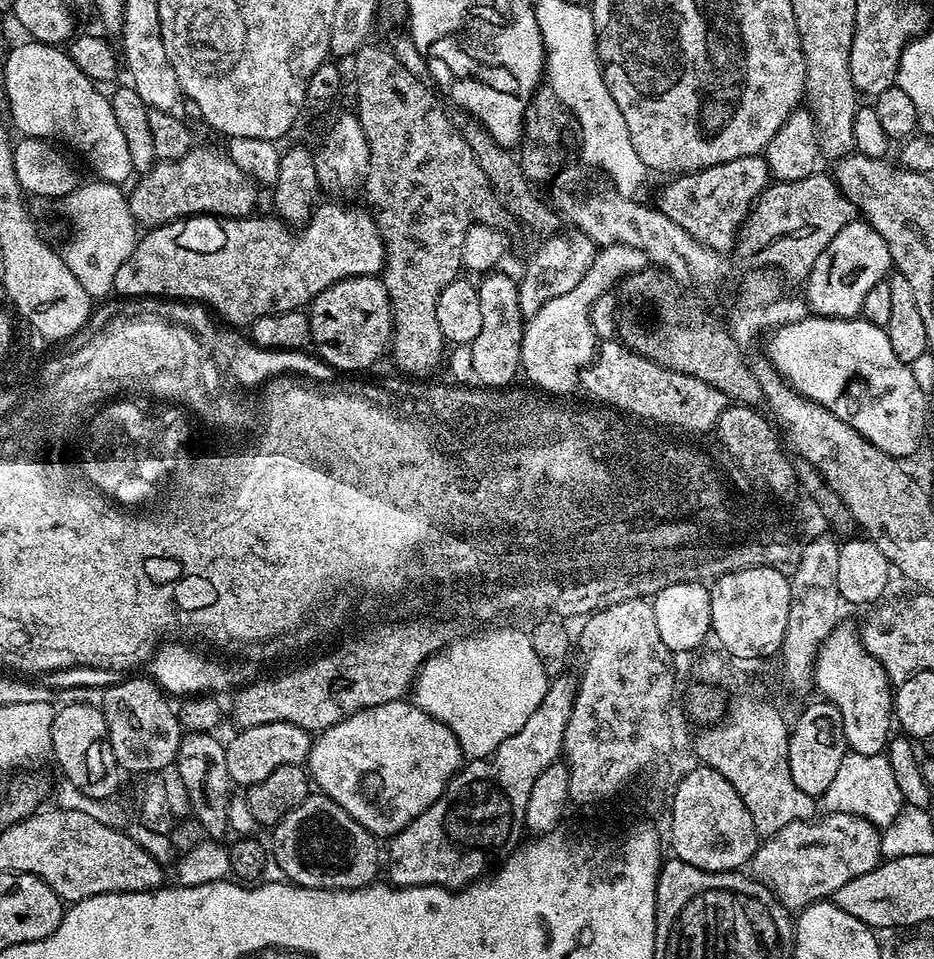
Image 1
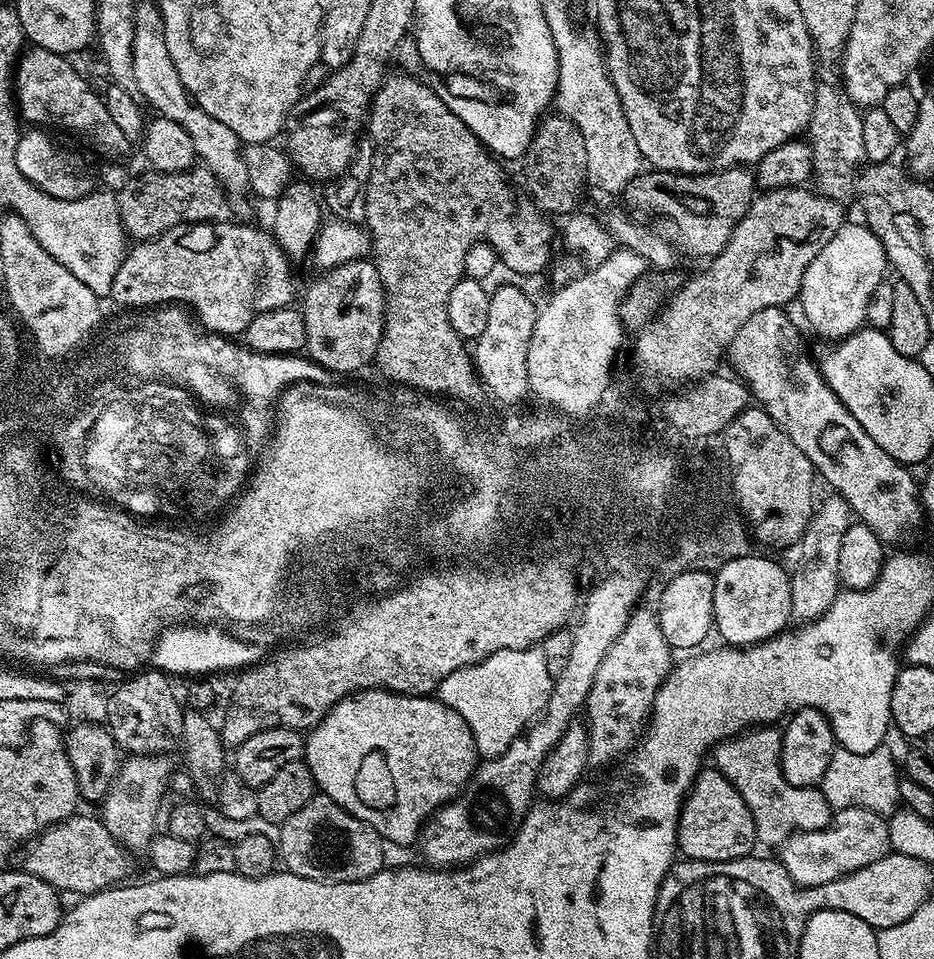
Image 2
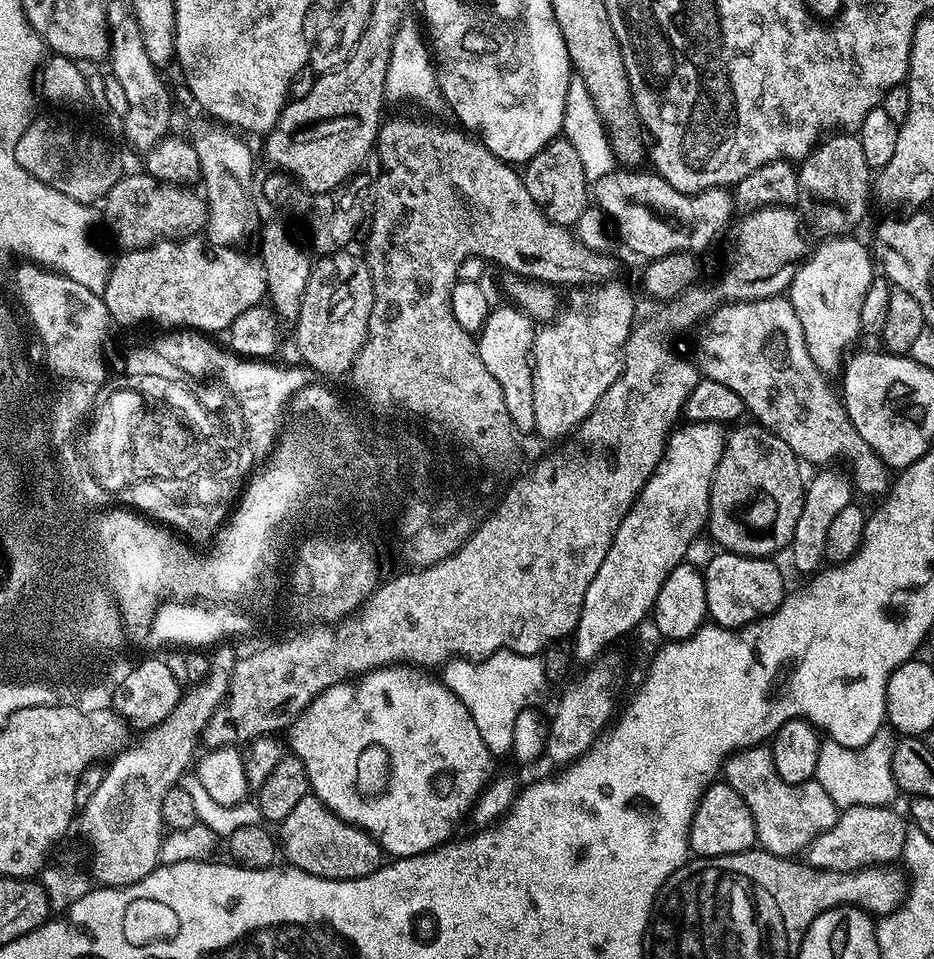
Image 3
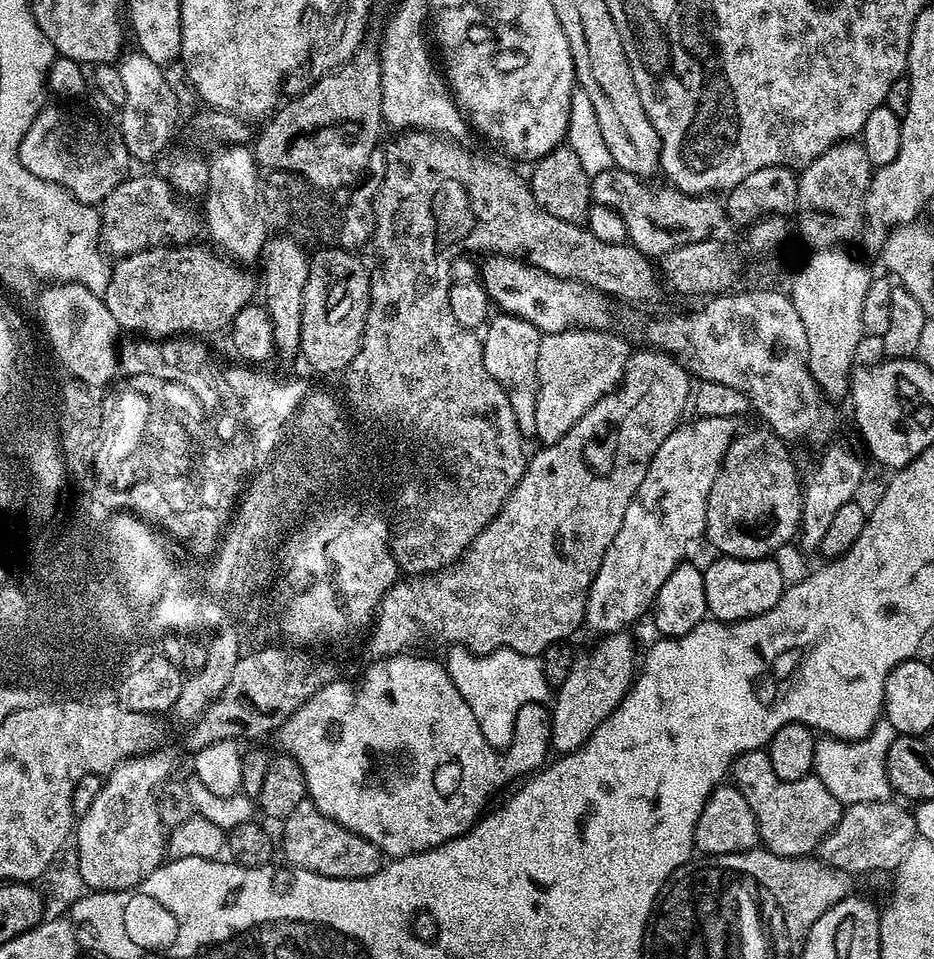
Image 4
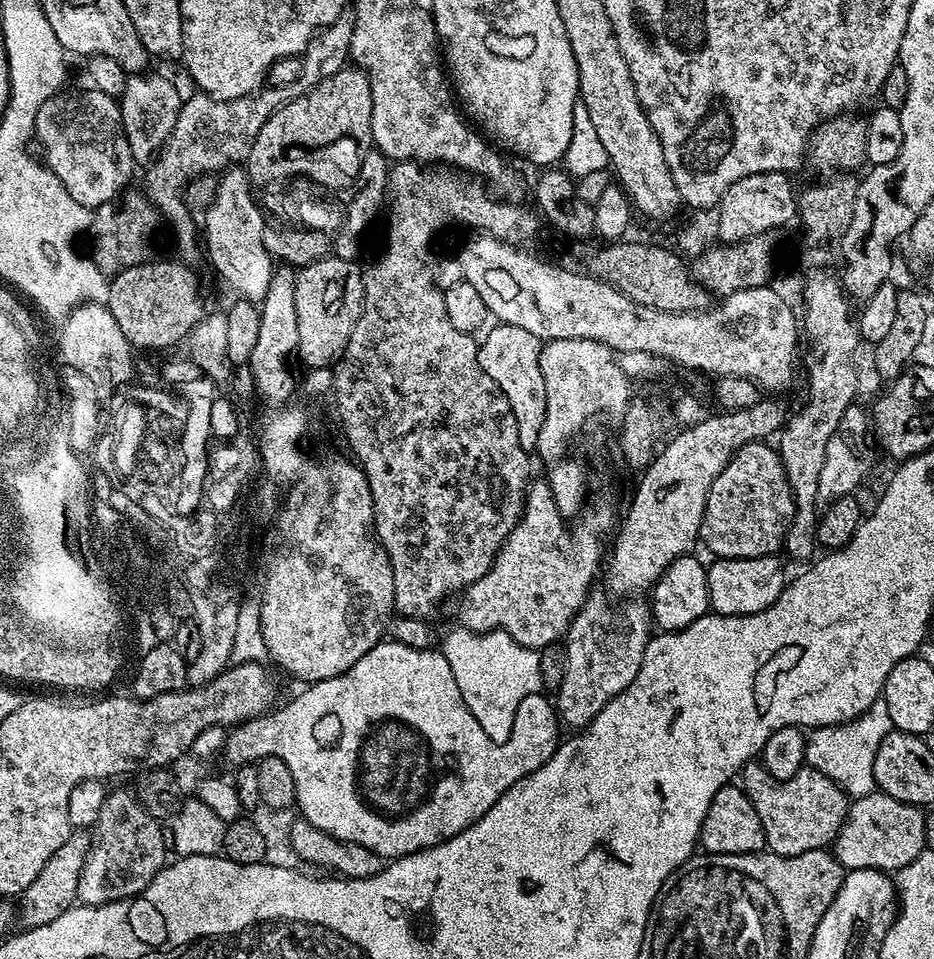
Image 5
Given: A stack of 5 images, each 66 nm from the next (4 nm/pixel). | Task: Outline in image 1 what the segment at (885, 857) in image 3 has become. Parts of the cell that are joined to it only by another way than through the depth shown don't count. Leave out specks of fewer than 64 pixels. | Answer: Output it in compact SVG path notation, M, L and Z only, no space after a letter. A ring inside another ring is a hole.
M845 812L824 816L784 826L778 834L761 841L750 861L751 875L767 885L790 912L829 899L846 882L874 870L881 863L882 832L875 824Z

